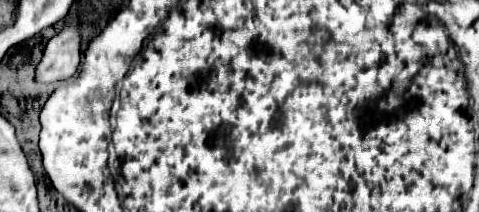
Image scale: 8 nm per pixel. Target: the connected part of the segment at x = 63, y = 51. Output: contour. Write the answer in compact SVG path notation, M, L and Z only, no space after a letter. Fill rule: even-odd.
M64 28L48 40L42 60L36 66L36 82L52 84L68 80L76 74L80 64L80 32L78 28Z

